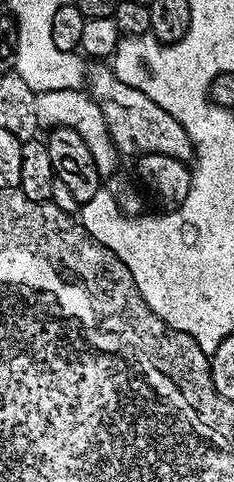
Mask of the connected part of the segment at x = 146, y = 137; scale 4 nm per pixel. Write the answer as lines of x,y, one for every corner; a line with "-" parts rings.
103,61
92,62
85,75
85,87
101,109
111,140
115,142
120,156
164,155
184,161
192,158
193,148
189,133
185,133
183,126
173,117
169,117
169,113
165,113
165,109
161,109
157,101
149,101
149,97
141,93
141,89
125,85
125,81
115,76
114,66

